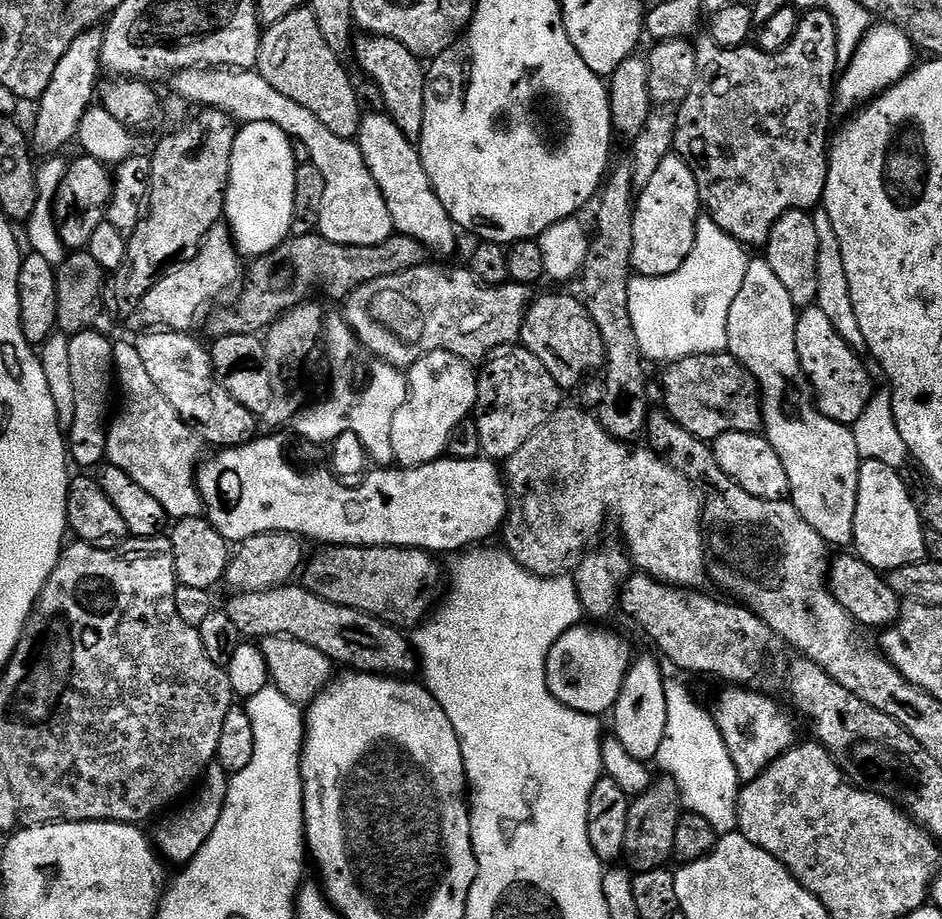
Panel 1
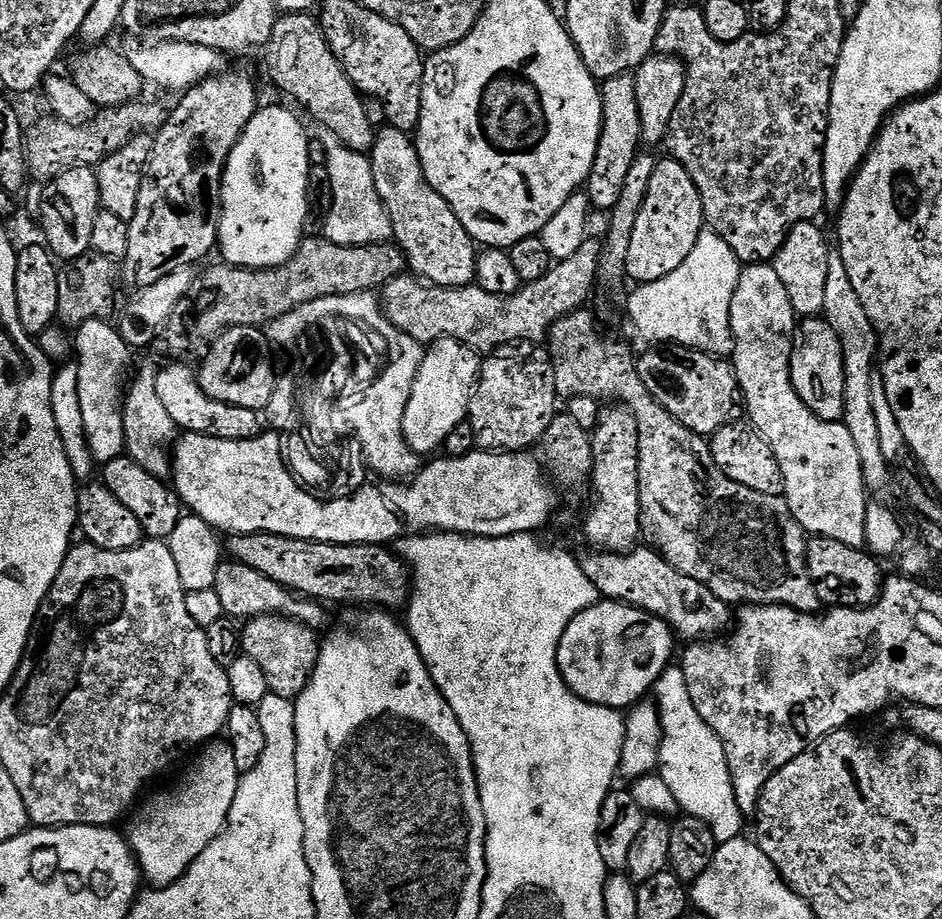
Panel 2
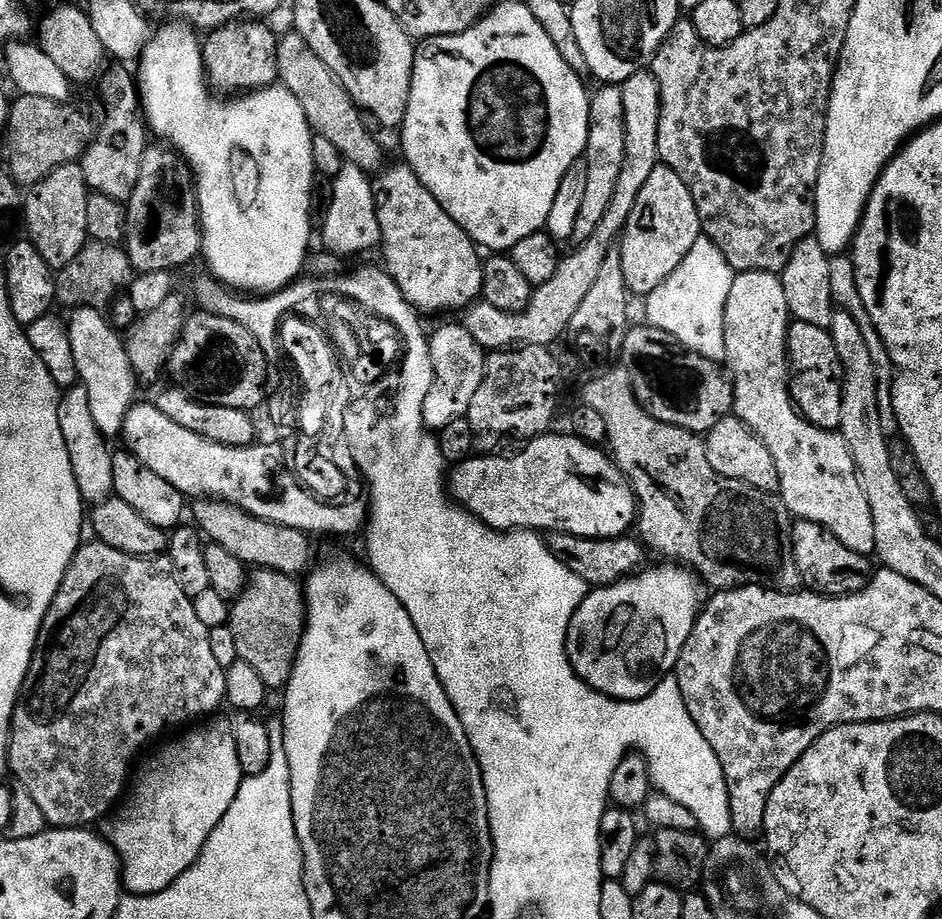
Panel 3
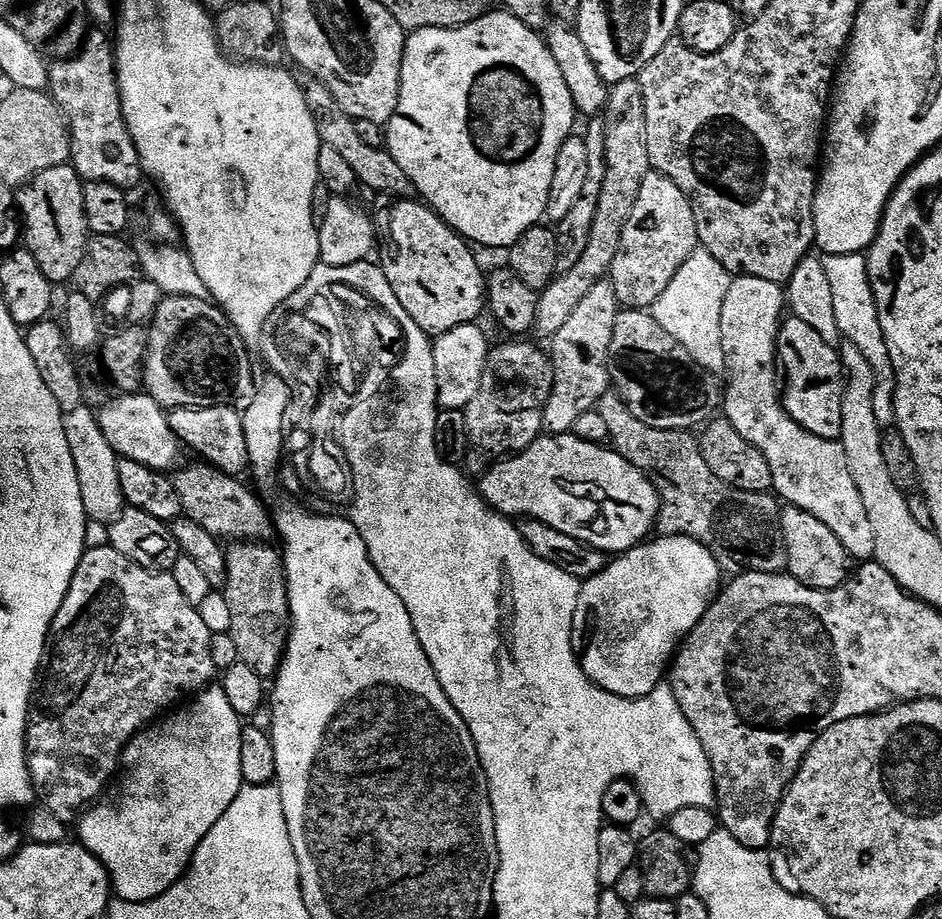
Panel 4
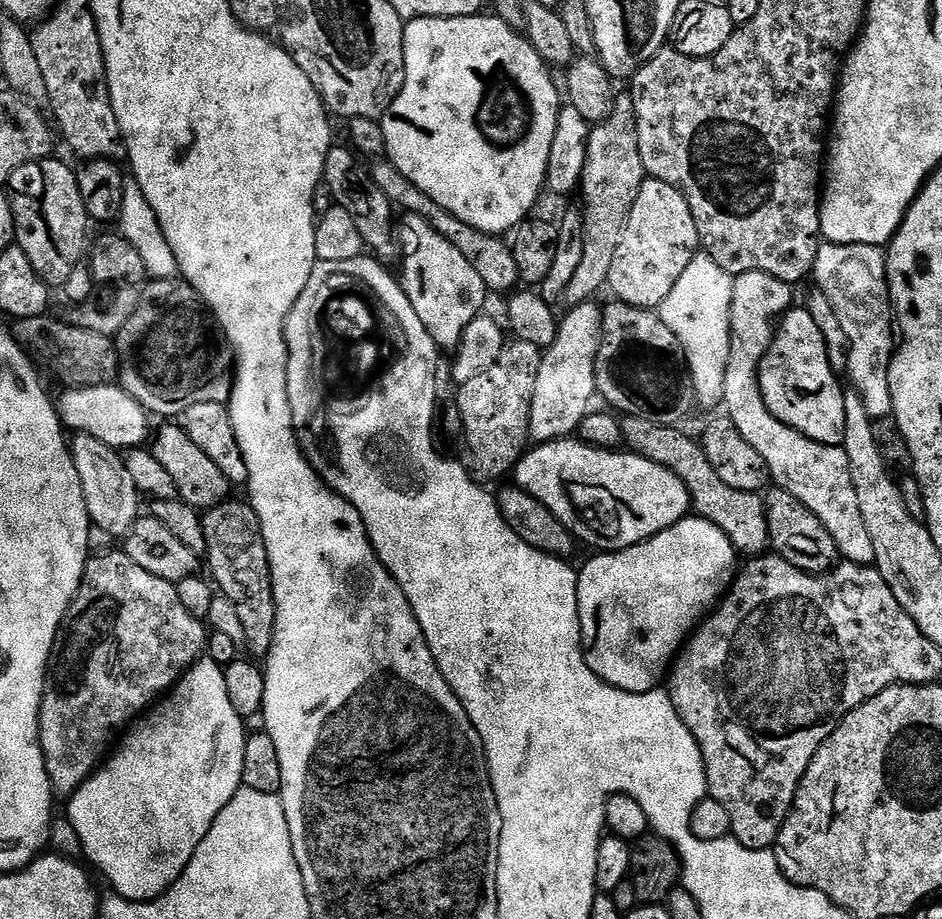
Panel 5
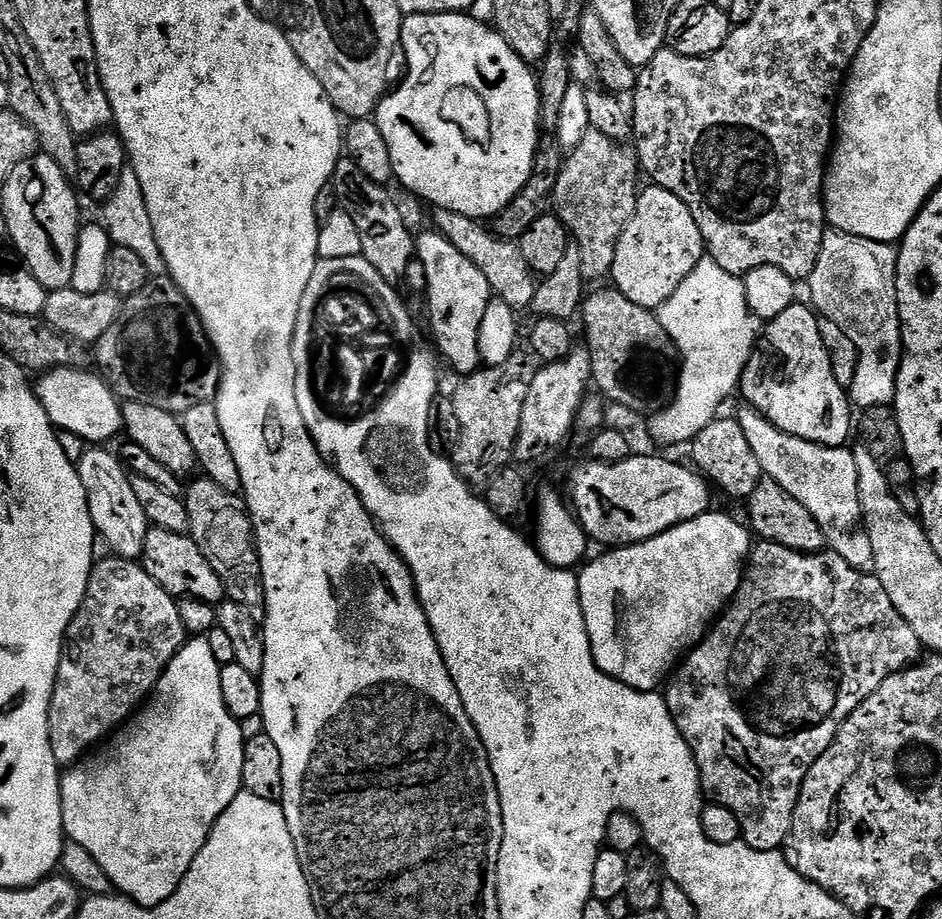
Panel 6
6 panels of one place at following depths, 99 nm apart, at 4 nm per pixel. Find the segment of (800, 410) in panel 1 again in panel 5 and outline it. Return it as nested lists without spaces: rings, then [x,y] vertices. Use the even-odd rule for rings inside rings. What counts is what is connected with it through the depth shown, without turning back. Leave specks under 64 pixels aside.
[[[747,272],[735,277],[732,281],[734,298],[730,306],[730,362],[726,368],[726,386],[724,387],[724,398],[722,408],[725,408],[726,418],[734,422],[738,434],[762,454],[762,458],[768,467],[769,477],[774,481],[775,487],[784,488],[802,506],[806,506],[830,530],[830,534],[836,543],[836,551],[847,563],[875,565],[874,542],[870,542],[870,530],[866,530],[866,522],[862,518],[862,510],[858,510],[858,494],[854,494],[854,478],[850,474],[850,458],[846,458],[843,447],[834,444],[823,444],[806,438],[798,430],[778,422],[774,414],[766,406],[760,389],[760,363],[772,345],[774,325],[783,317],[784,313],[793,307],[792,292],[793,285],[782,282],[765,272]]]

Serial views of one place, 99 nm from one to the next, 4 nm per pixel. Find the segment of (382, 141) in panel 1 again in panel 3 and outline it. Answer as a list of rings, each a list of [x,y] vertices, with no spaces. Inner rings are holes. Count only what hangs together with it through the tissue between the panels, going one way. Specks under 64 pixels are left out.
[[[403,162],[390,164],[379,173],[380,181],[377,179],[374,184],[376,213],[380,227],[379,247],[384,248],[383,267],[394,278],[398,290],[402,290],[409,304],[421,313],[456,311],[459,313],[481,299],[484,277],[481,249],[466,235],[462,226],[458,226],[458,222],[454,222],[454,218],[450,218],[450,214],[442,210],[438,198],[434,198],[434,194],[430,194],[430,190],[422,186],[418,174],[414,174],[409,164]]]

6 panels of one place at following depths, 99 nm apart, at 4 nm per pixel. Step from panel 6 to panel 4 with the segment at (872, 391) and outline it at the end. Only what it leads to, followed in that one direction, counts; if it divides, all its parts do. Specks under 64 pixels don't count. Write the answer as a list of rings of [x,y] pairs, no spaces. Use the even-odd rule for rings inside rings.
[[[856,253],[854,255],[824,256],[822,261],[827,281],[830,282],[834,318],[837,319],[839,335],[847,343],[858,346],[858,350],[862,350],[862,354],[866,354],[866,362],[870,362],[876,375],[876,385],[872,395],[874,418],[882,426],[891,425],[896,419],[896,411],[892,405],[892,395],[896,392],[896,375],[892,372],[886,338],[882,334],[882,322],[878,322],[878,306],[868,277],[867,255]]]

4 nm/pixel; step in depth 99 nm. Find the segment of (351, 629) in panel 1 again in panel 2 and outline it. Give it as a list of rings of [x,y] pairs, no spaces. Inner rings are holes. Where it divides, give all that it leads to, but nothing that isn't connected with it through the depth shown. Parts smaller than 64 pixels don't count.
[[[228,558],[218,566],[217,577],[214,578],[214,588],[222,602],[222,610],[225,617],[236,622],[247,622],[256,616],[283,616],[289,620],[297,620],[299,624],[305,624],[308,628],[323,629],[324,608],[323,603],[301,598],[284,588],[278,582],[266,578],[266,574],[258,574],[245,564],[239,564],[237,560]]]

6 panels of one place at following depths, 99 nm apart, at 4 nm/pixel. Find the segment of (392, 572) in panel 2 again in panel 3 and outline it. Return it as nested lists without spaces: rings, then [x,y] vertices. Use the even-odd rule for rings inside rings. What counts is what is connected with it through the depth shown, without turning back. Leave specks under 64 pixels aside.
[[[200,498],[193,504],[196,505],[193,508],[191,505],[190,516],[191,519],[192,516],[196,519],[195,527],[211,543],[222,546],[222,550],[226,550],[229,554],[234,554],[234,558],[238,558],[238,562],[242,562],[249,569],[265,568],[270,572],[279,572],[281,576],[293,578],[299,577],[299,572],[304,574],[309,571],[313,563],[312,546],[305,533],[254,518],[250,513],[235,508],[233,504],[228,504],[224,500]]]

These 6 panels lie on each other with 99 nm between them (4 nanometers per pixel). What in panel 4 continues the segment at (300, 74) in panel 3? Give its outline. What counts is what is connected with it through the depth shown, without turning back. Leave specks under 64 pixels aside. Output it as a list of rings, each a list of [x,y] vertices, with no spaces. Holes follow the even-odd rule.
[[[311,78],[305,79],[302,84],[306,106],[312,111],[312,116],[316,119],[320,143],[330,146],[339,153],[347,165],[354,170],[357,181],[361,185],[365,184],[372,192],[385,192],[391,198],[404,198],[409,195],[410,185],[406,174],[402,174],[402,166],[394,162],[392,155],[383,147],[376,147],[368,142],[364,142],[360,134],[355,129],[355,120],[342,111],[338,102],[334,102],[334,94],[326,90],[326,86],[320,80]]]

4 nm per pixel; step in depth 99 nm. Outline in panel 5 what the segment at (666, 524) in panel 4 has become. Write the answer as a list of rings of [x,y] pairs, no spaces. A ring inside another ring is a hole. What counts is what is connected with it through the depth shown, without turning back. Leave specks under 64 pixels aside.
[[[624,416],[623,443],[637,456],[645,456],[659,464],[665,464],[670,471],[678,474],[682,482],[686,482],[688,491],[692,493],[692,508],[695,515],[703,520],[712,520],[730,538],[737,553],[745,557],[755,558],[769,551],[768,512],[764,509],[764,496],[746,490],[734,490],[734,486],[726,486],[718,474],[714,474],[714,466],[706,458],[703,447],[696,444],[680,432],[679,427],[655,424],[637,416]]]

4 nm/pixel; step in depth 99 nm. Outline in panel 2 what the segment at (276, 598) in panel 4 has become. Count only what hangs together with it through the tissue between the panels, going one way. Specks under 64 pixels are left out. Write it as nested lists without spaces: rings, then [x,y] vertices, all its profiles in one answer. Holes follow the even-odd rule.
[[[256,616],[247,621],[239,629],[240,650],[258,664],[262,674],[266,674],[266,686],[269,693],[295,701],[297,696],[308,685],[316,658],[320,653],[321,641],[317,629],[299,624],[297,620],[289,620],[283,616]],[[317,636],[317,640],[316,640]]]

